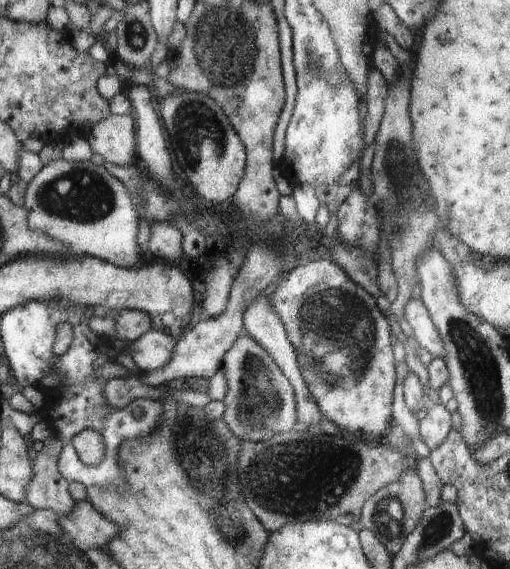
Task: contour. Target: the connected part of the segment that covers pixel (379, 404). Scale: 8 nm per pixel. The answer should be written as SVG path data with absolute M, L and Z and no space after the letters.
M318 259L284 274L273 295L269 297L271 307L275 307L274 310L285 325L288 338L295 348L300 370L325 419L331 420L342 431L341 435L349 432L363 441L365 438L389 434L395 367L387 319L381 315L369 292L356 284L333 259Z

